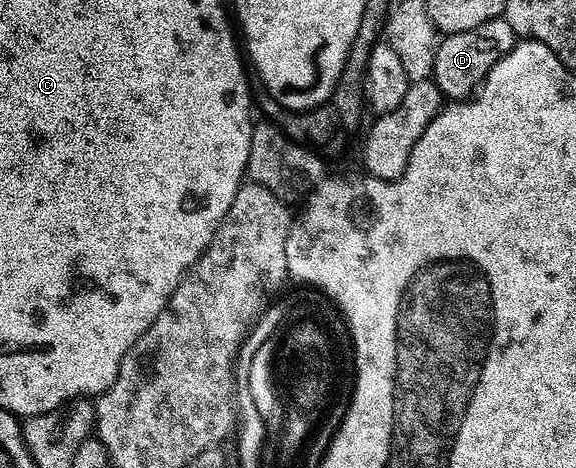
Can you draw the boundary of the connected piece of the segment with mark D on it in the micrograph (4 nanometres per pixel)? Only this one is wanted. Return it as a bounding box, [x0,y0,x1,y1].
[431,18,519,101]

